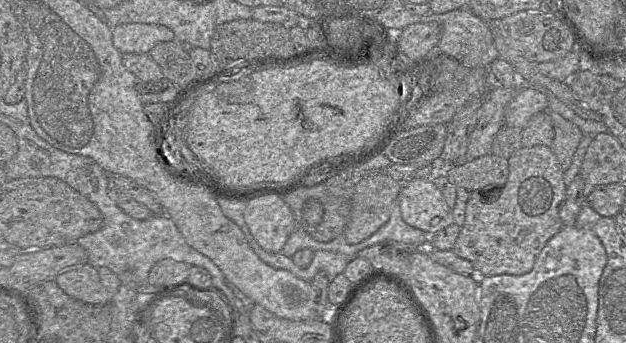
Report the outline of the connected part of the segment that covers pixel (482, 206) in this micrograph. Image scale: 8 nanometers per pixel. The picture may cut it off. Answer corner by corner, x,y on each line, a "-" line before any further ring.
543,145
521,147
507,160
509,176
496,201
489,204
487,197
469,192
464,224
452,250
472,264
478,277
531,272
547,242
563,228
559,207
566,185
554,152

